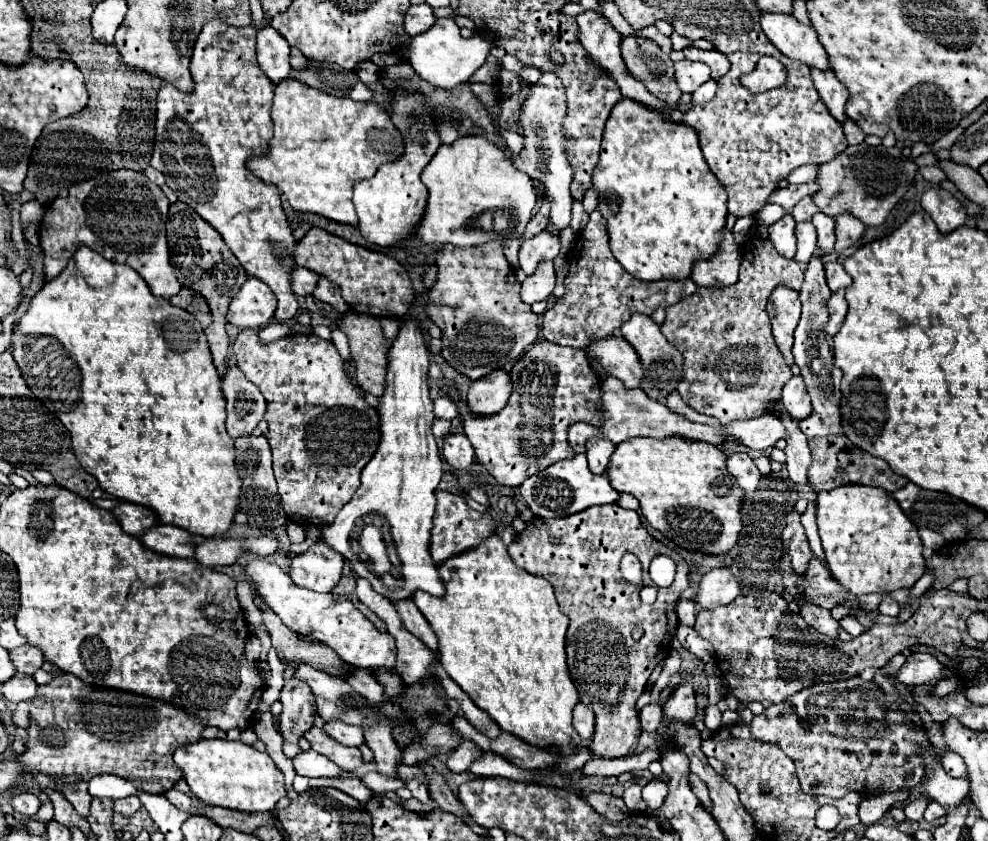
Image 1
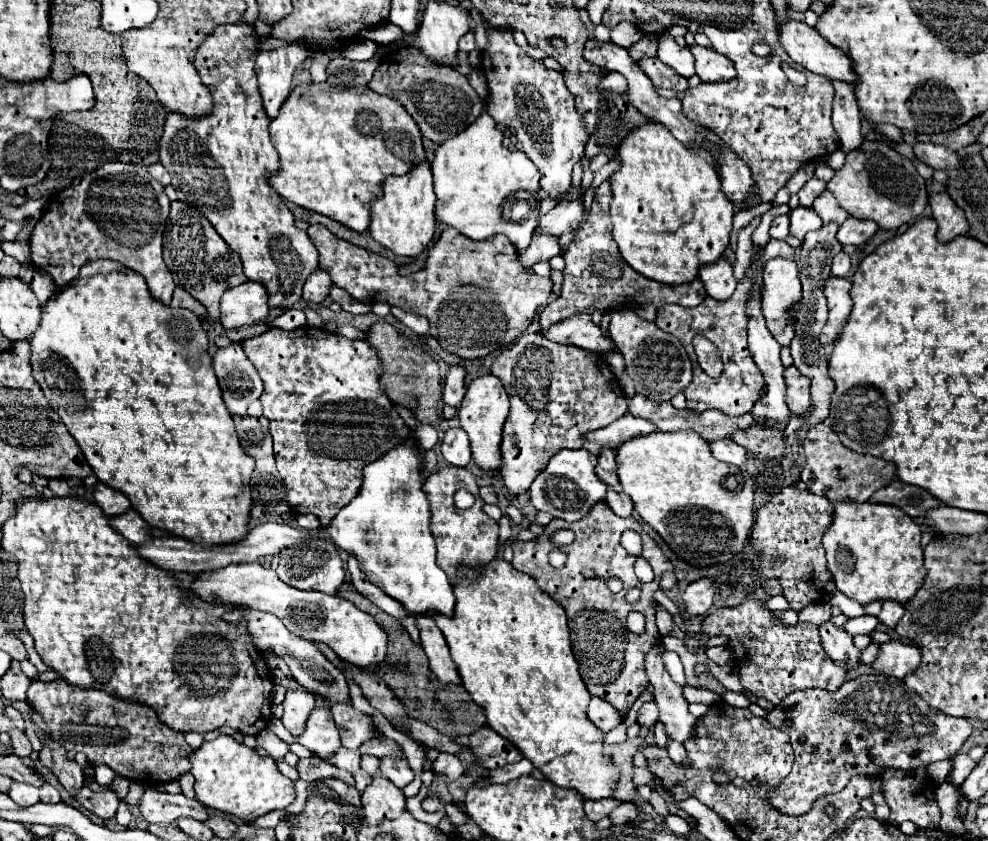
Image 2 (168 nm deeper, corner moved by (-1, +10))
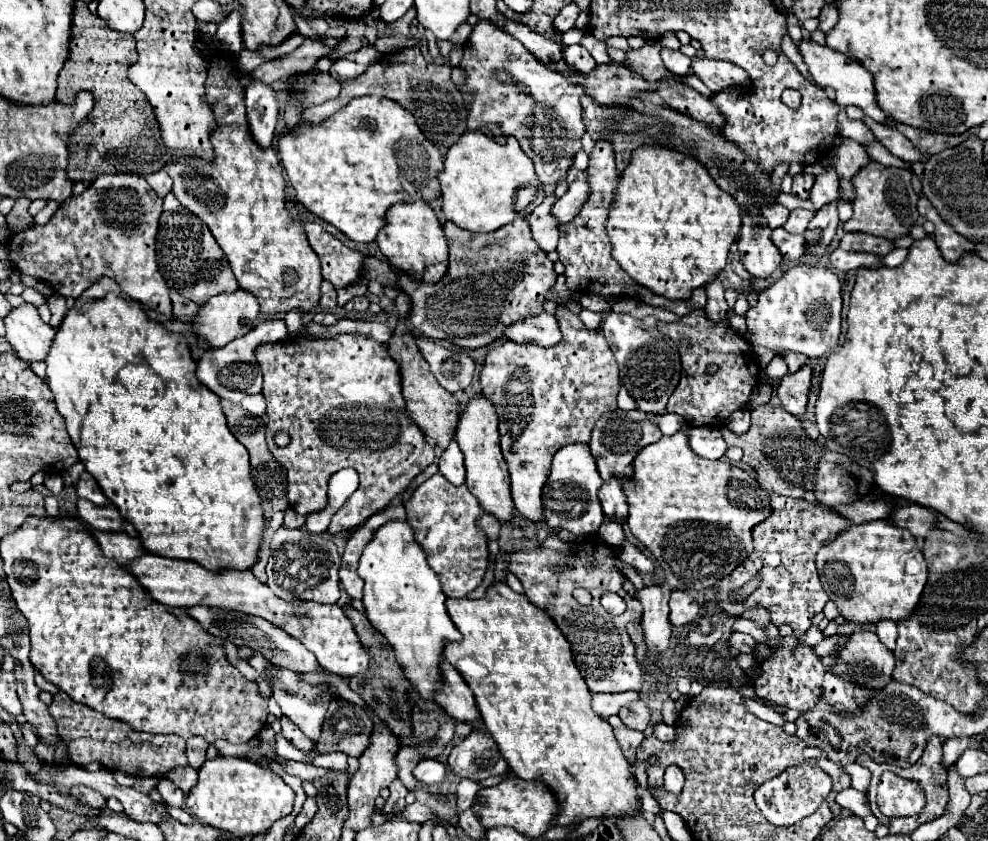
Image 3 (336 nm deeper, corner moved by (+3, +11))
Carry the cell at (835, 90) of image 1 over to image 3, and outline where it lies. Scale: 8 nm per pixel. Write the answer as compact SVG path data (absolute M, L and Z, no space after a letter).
M841 136L841 144L837 146L837 154L833 158L833 170L841 178L841 188L843 188L845 196L847 196L847 200L853 200L853 186L849 186L849 178L861 166L865 166L867 158L869 158L867 150L859 142Z

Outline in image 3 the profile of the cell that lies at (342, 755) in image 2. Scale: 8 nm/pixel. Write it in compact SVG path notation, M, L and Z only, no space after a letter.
M277 734L277 754L281 758L289 758L289 760L299 760L299 762L311 762L319 752L313 748L313 750L297 750L291 742L287 742L281 734Z

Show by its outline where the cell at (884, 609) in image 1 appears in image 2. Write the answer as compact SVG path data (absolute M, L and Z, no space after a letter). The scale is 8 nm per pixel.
M885 601L883 603L883 609L881 609L881 613L877 615L877 619L879 619L879 623L883 623L883 625L887 625L887 627L891 627L891 629L895 629L895 625L899 623L899 619L903 617L903 605L901 603L895 603L895 601Z

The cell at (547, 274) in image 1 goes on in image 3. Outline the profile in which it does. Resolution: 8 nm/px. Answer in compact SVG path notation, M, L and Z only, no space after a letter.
M547 196L529 216L529 226L531 226L531 234L533 240L539 244L541 250L551 252L557 246L559 240L559 222L551 216L551 206L555 204L555 196Z

